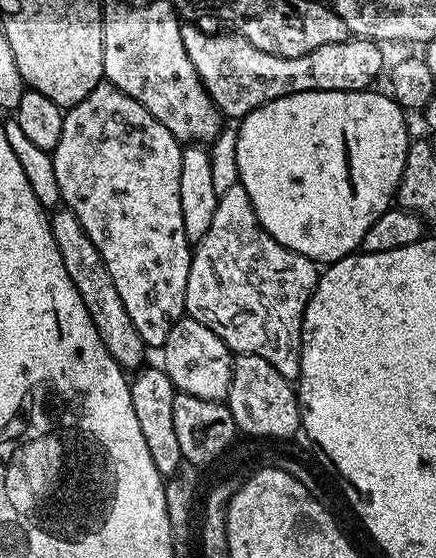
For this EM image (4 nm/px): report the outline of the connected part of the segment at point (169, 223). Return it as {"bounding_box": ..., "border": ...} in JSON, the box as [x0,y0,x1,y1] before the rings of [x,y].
{"bounding_box":[53,82,192,349],"border":[[[103,82],[76,106],[65,109],[64,130],[60,130],[60,142],[53,150],[54,169],[56,170],[56,186],[60,186],[61,203],[80,218],[80,226],[84,226],[84,234],[96,242],[96,250],[100,250],[100,258],[104,258],[104,266],[108,266],[108,274],[112,274],[112,282],[120,294],[120,302],[124,302],[124,310],[128,310],[128,318],[132,318],[132,326],[140,334],[140,338],[151,349],[161,349],[175,322],[183,319],[186,310],[186,287],[188,286],[188,270],[192,255],[192,242],[186,237],[184,230],[184,214],[180,214],[180,162],[183,145],[168,130],[168,126],[160,126],[136,98],[128,98],[115,84]]]}

